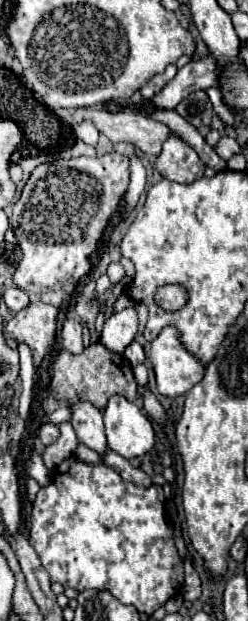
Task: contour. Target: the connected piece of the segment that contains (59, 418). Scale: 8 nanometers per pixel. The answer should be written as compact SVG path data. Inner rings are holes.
M68 406L59 407L55 410L48 419L48 423L58 425L59 423L70 421L72 417L72 412Z

